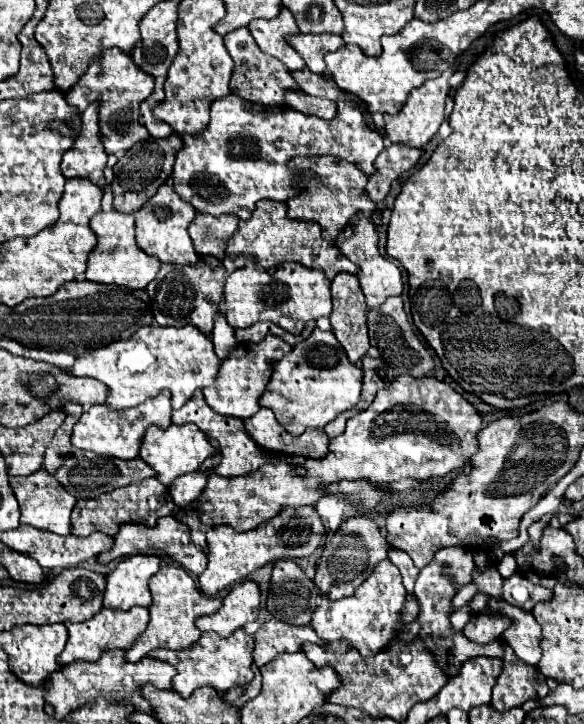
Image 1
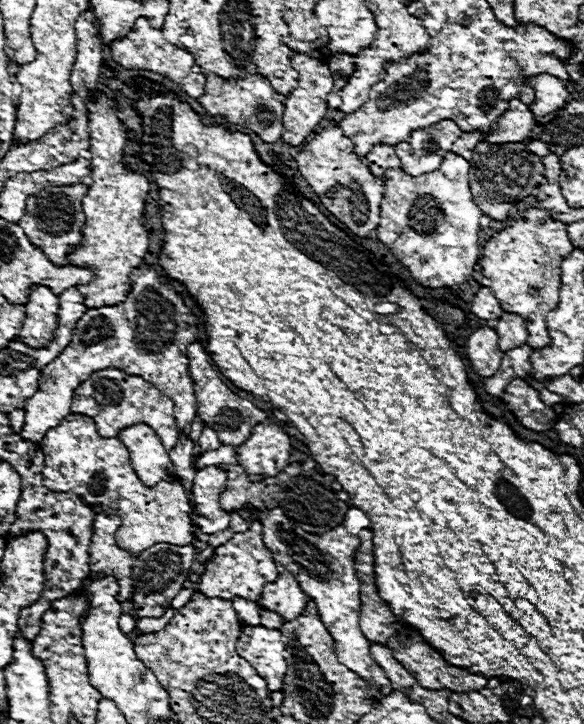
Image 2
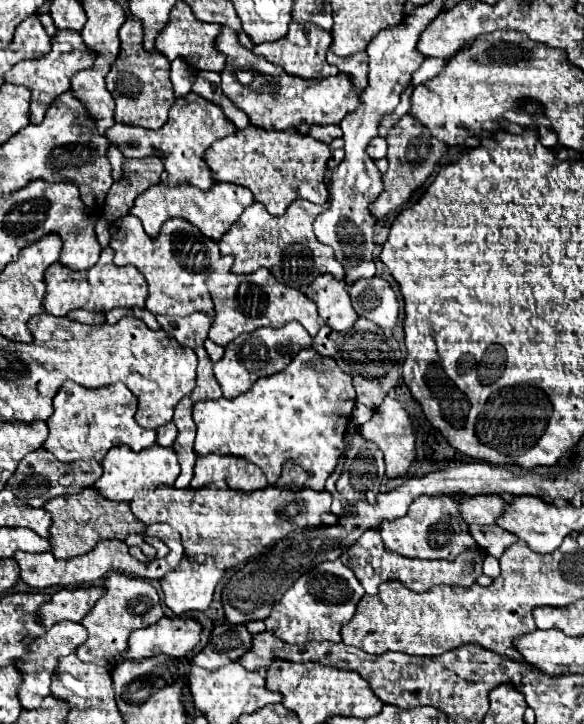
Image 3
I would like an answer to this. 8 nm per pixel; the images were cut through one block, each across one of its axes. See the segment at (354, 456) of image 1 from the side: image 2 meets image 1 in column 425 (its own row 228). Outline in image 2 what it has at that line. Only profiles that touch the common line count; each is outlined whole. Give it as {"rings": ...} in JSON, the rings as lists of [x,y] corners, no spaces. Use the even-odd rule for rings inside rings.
{"rings":[[[448,154],[438,170],[424,176],[408,176],[402,170],[386,170],[384,174],[384,194],[380,202],[380,224],[378,224],[378,240],[386,246],[386,250],[410,272],[412,280],[424,288],[452,288],[456,284],[464,284],[470,280],[474,266],[478,264],[480,244],[480,216],[482,210],[472,202],[470,186],[468,186],[468,170],[470,162],[462,156]]]}

